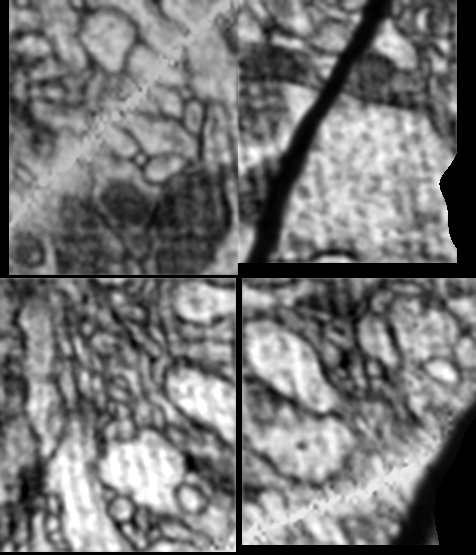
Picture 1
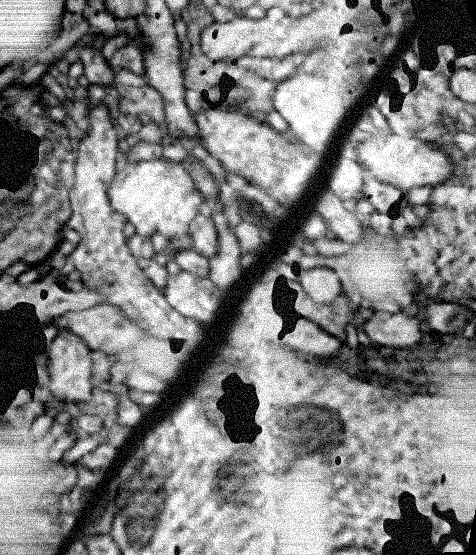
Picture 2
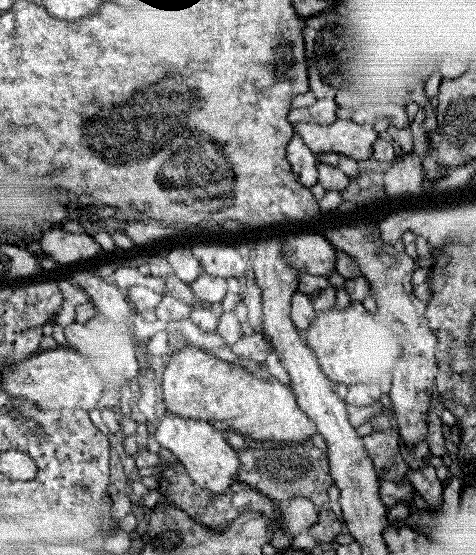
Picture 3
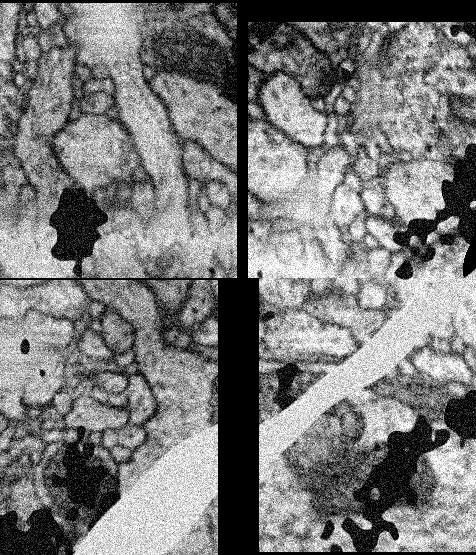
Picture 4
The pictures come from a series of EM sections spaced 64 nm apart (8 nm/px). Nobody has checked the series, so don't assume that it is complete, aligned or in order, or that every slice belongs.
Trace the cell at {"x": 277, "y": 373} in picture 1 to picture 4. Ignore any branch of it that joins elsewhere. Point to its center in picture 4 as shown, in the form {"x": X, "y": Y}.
{"x": 289, "y": 110}

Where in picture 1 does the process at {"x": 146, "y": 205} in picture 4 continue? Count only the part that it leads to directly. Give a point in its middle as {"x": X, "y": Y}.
{"x": 191, "y": 499}

